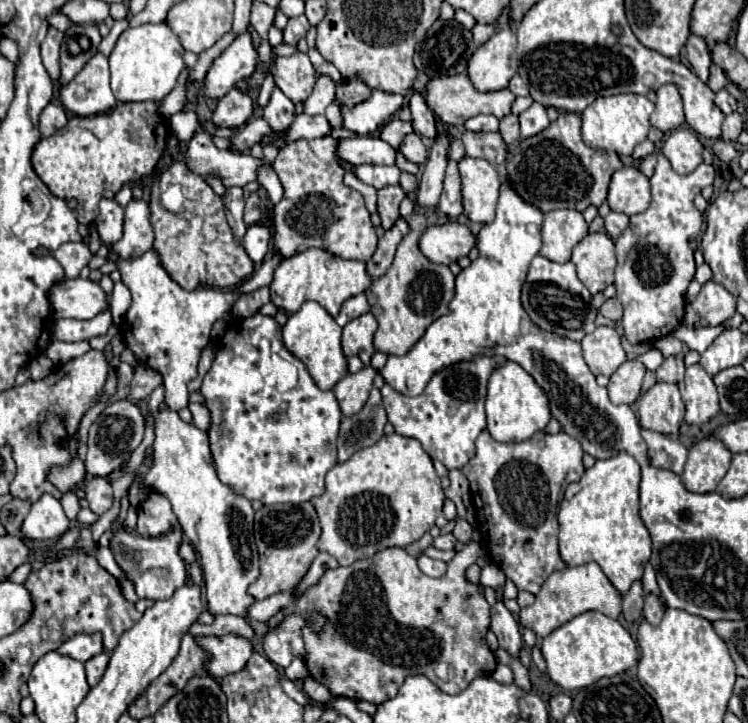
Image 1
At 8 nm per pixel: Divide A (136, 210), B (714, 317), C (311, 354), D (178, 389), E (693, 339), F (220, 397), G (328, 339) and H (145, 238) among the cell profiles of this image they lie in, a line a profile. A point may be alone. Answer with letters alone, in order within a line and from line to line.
A H
B
C G
D
E
F

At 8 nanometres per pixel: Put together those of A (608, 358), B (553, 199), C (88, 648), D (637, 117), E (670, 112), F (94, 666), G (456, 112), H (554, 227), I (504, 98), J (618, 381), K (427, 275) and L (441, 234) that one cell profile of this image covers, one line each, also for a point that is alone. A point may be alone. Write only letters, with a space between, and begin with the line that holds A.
A
B
C
D
E
F
G I
H
J
K
L

